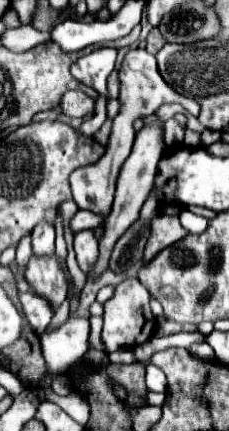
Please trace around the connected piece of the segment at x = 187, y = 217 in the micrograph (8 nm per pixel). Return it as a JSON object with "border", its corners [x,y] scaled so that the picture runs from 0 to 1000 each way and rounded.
{"border":[[[795,483],[795,492],[786,492],[786,515],[795,515],[795,524],[803,524],[830,543],[873,543],[873,538],[891,538],[900,524],[908,524],[908,506],[856,501],[856,497],[838,497],[838,492],[812,487],[812,483]]]}

